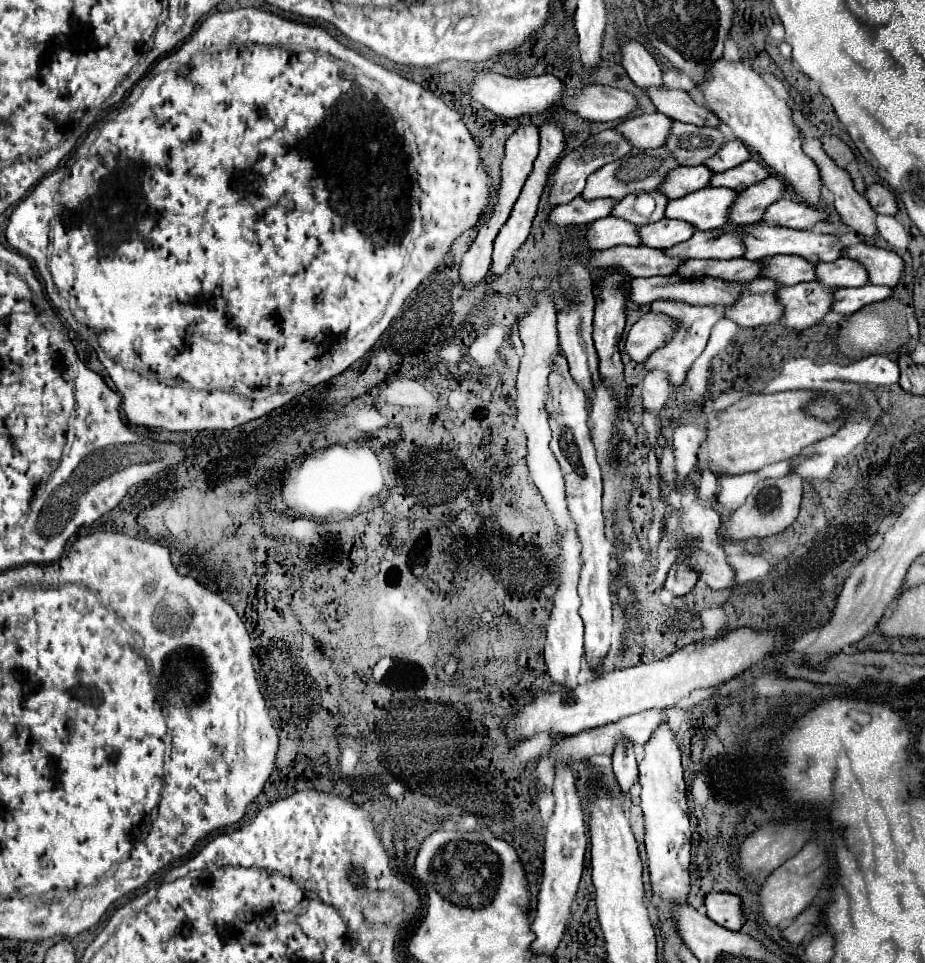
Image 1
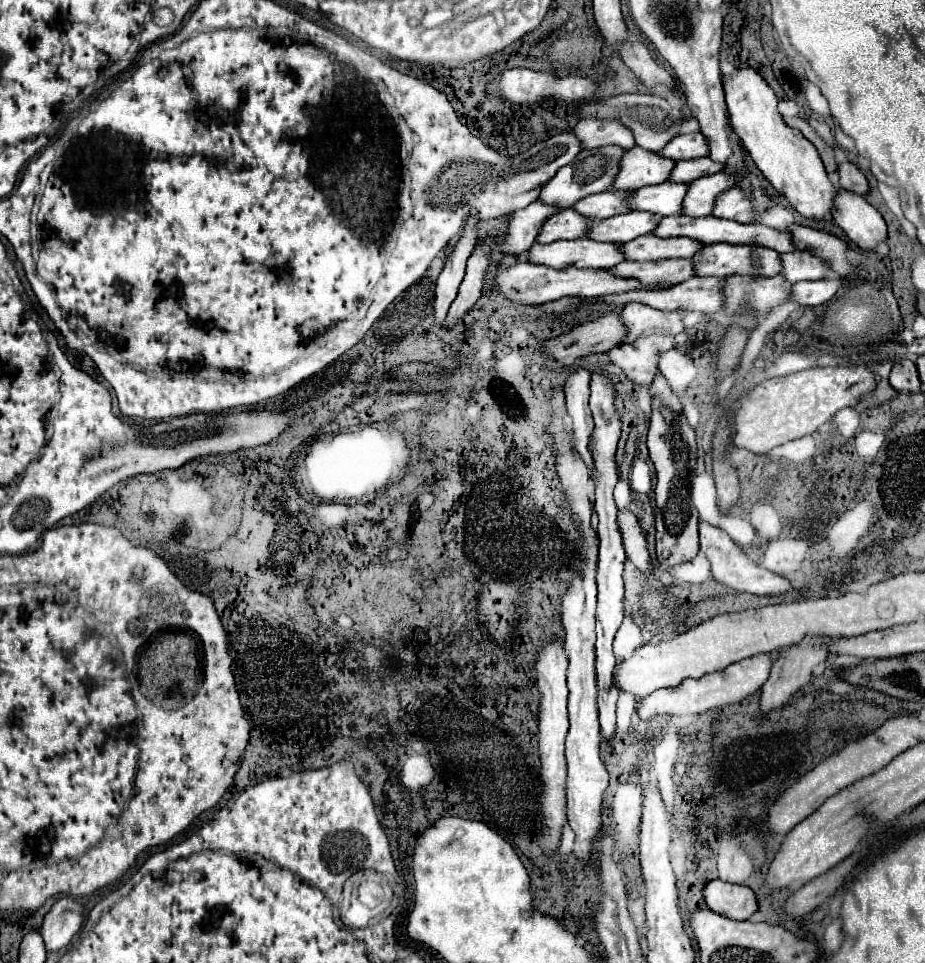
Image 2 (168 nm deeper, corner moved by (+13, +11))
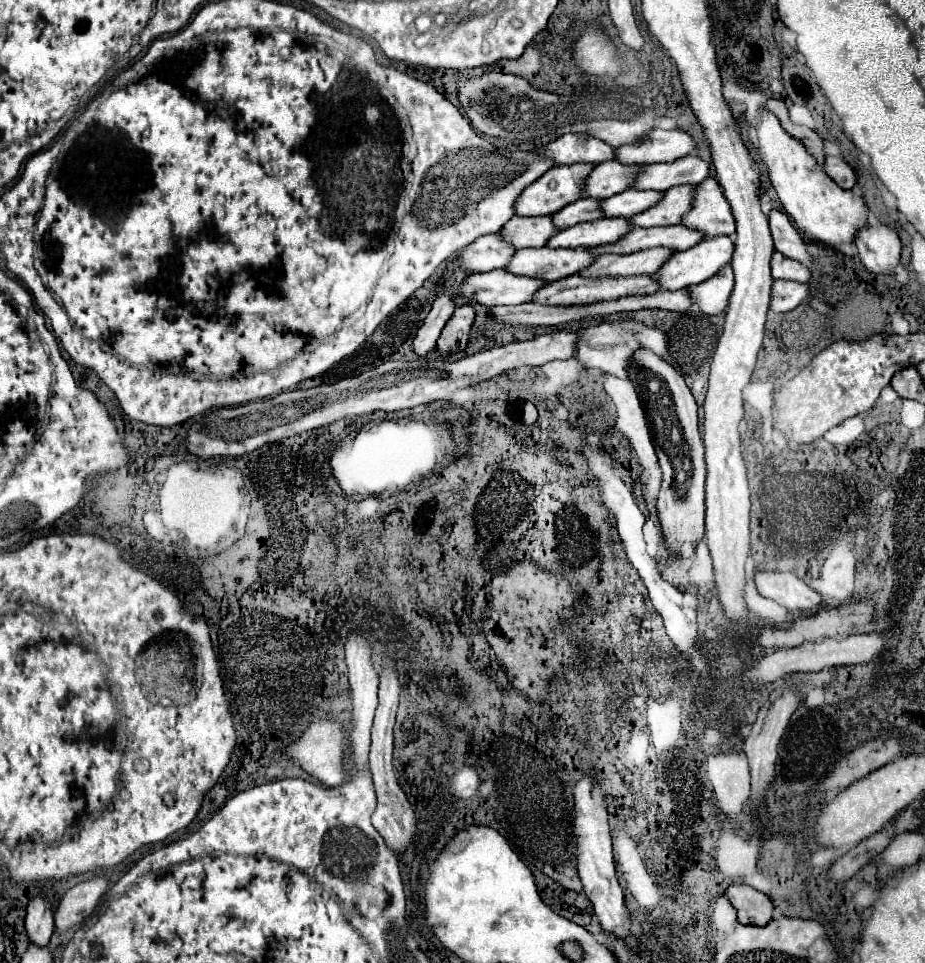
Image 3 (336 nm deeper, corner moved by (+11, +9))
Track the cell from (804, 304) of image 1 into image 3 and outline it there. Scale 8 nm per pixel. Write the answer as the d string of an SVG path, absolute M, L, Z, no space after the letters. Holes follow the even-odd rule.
M725 265L725 269L709 277L709 281L703 281L701 285L689 285L685 289L689 289L689 297L693 297L693 303L705 315L719 315L721 311L727 309L729 295L733 291L731 265Z

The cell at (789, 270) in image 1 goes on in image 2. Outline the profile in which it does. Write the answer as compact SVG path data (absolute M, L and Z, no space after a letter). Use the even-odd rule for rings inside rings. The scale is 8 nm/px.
M705 245L693 255L693 265L699 277L775 277L779 275L779 253L757 245Z

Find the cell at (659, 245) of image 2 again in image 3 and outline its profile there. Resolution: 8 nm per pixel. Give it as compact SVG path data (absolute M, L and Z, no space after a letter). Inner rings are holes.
M653 247L653 249L643 249L643 251L637 251L637 253L629 253L629 255L601 255L597 257L597 261L593 265L589 265L589 269L581 269L581 273L577 275L583 275L583 277L631 277L631 275L653 275L665 261L667 257L671 255L673 251L671 249L663 249L663 247Z

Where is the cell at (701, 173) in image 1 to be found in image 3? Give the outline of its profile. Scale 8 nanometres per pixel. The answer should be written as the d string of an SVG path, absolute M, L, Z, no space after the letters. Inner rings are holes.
M615 159L595 165L589 181L585 181L585 195L593 199L607 199L615 193L631 189L637 173L637 165L623 165Z

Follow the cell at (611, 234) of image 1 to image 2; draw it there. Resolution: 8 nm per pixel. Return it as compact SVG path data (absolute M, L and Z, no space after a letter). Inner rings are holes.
M563 209L547 223L543 225L543 231L539 233L539 243L553 243L559 239L579 239L587 237L587 231L591 231L593 219L587 219L583 215L577 215L575 209Z

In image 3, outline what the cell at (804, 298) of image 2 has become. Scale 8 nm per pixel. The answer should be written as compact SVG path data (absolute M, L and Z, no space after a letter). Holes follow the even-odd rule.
M775 279L773 287L771 287L769 309L779 311L779 313L787 313L807 299L809 299L809 287L807 285L795 283L795 281L777 281Z

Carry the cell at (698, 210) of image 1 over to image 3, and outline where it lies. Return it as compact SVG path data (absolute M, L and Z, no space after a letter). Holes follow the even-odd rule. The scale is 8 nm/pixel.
M625 189L625 193L607 197L601 201L601 211L605 217L633 217L635 213L641 213L655 205L663 193L659 191L637 191L637 189Z

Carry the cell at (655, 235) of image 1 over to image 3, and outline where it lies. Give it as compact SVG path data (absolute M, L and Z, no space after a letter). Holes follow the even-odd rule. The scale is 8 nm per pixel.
M597 219L591 223L581 223L575 227L567 227L563 231L557 231L549 241L547 247L595 247L605 245L621 239L625 233L629 233L631 223L627 219Z

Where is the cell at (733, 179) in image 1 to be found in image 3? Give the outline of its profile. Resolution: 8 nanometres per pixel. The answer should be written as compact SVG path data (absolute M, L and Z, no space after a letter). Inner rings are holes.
M689 155L673 163L645 165L645 173L637 177L635 189L667 191L669 187L675 185L697 185L707 177L709 177L709 163L705 163L695 155Z

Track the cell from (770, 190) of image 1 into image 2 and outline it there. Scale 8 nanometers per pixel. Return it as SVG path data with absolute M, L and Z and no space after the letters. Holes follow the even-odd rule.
M715 173L707 175L703 179L695 179L689 183L685 201L683 201L683 215L689 217L705 217L711 215L711 209L715 207L715 199L733 187L739 185L743 173Z

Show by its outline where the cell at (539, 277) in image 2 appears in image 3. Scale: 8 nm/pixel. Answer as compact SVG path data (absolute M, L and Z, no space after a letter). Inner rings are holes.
M495 269L489 273L469 275L461 283L459 295L469 299L471 303L479 303L485 307L519 305L519 303L531 301L533 293L543 285L547 283L531 277L519 277L519 275L507 273L505 269Z

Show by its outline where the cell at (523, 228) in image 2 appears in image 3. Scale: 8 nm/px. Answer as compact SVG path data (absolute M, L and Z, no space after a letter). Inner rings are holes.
M499 233L479 237L475 243L459 253L461 269L467 273L487 273L493 269L503 269L513 257L515 249L501 239Z

